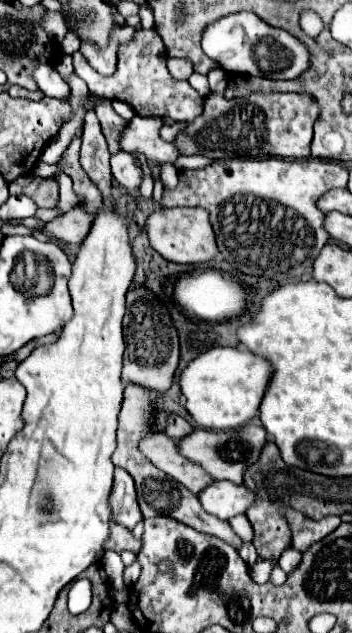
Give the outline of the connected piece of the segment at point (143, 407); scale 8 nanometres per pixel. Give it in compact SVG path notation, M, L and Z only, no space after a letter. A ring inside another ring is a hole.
M127 386L125 388L125 400L123 400L123 408L119 414L119 428L117 428L117 450L113 454L113 464L121 466L123 470L127 470L131 474L131 478L135 480L135 488L137 488L137 496L139 496L139 506L145 518L155 518L155 516L169 516L175 518L203 534L209 536L217 536L221 540L225 540L227 544L231 544L233 548L239 550L241 546L241 538L233 532L231 524L225 520L217 520L217 516L207 514L201 508L201 502L195 494L191 494L183 484L179 484L177 480L171 480L171 476L167 476L165 472L157 470L139 450L137 450L137 442L151 434L157 432L157 426L153 422L151 410L153 410L153 398L149 396L149 392L141 386Z

